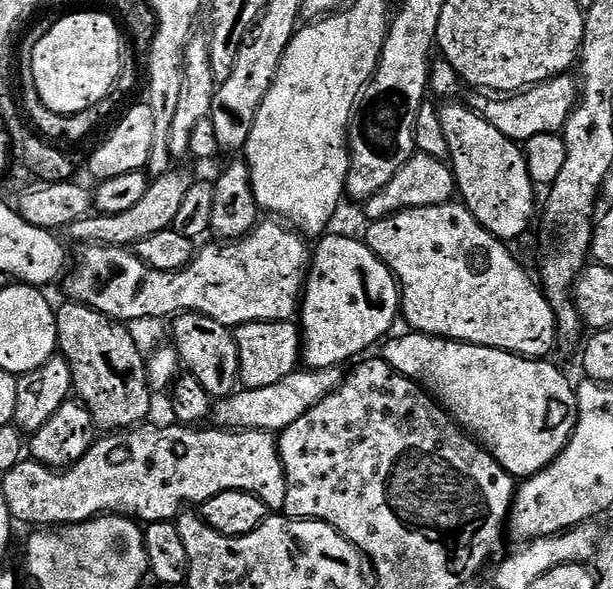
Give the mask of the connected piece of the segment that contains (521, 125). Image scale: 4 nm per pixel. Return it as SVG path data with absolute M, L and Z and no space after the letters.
M569 73L555 75L508 97L490 97L485 93L477 93L471 100L471 106L482 119L495 125L499 133L514 141L524 141L539 133L560 132L565 122L569 120L569 114L573 112L579 98L578 80L576 78L573 80L571 76Z

